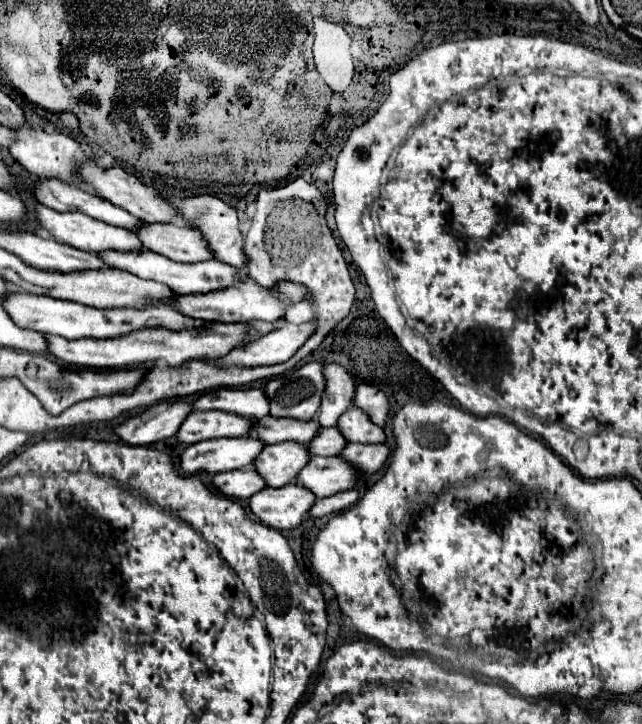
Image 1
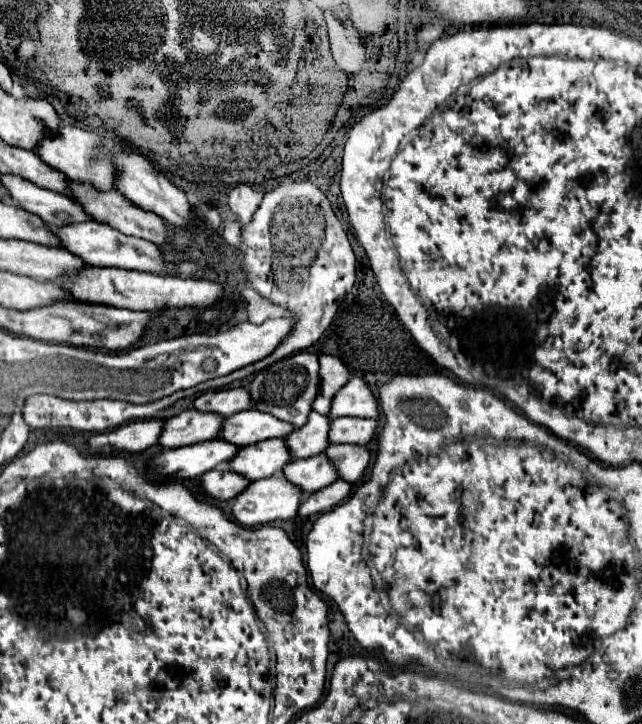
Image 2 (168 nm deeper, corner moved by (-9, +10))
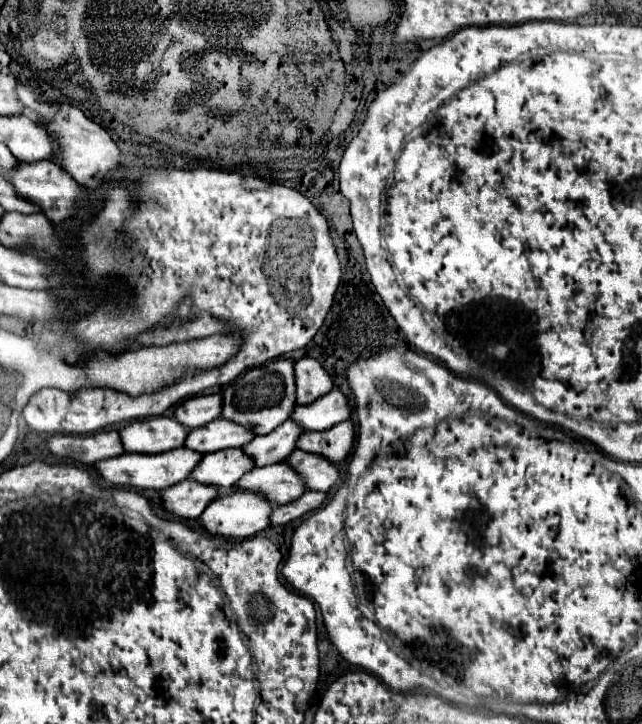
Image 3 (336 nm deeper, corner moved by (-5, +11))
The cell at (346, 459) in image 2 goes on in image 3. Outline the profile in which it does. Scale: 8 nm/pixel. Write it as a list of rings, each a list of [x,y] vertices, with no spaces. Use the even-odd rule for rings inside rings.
[[[295,449],[295,453],[287,457],[287,463],[303,477],[305,487],[311,491],[329,491],[339,481],[339,467],[317,453]]]

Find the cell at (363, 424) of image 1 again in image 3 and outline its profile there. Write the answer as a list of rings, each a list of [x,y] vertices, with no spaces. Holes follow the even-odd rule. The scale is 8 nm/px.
[[[343,421],[327,431],[305,431],[299,439],[299,449],[309,453],[321,453],[331,463],[347,459],[355,443],[353,421]]]

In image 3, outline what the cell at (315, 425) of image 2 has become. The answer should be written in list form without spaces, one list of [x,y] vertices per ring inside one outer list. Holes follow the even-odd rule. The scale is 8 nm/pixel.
[[[285,421],[279,425],[279,429],[263,437],[255,437],[255,441],[247,443],[243,449],[255,459],[255,465],[259,467],[279,463],[297,449],[297,441],[303,433],[305,429],[299,427],[297,421]]]

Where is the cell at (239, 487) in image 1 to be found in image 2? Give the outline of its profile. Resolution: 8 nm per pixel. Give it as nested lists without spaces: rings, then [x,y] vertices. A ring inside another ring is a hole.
[[[215,468],[201,476],[199,486],[201,492],[209,498],[231,500],[239,494],[239,490],[243,490],[243,486],[249,486],[249,482],[241,474],[231,474],[231,470],[223,472],[223,468]]]

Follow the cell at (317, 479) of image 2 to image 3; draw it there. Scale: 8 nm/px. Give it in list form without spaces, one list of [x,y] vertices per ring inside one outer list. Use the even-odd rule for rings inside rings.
[[[285,461],[249,471],[233,489],[251,489],[263,493],[277,505],[291,503],[307,491],[303,479],[299,479],[299,473],[295,473],[295,469],[291,469],[291,465],[287,465]]]

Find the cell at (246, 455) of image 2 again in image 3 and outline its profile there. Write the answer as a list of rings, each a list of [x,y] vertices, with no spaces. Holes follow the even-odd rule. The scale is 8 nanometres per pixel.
[[[233,447],[203,455],[201,463],[191,473],[191,479],[207,485],[217,485],[225,495],[233,489],[235,481],[239,481],[239,477],[251,469],[255,469],[253,457],[249,457],[243,447]]]

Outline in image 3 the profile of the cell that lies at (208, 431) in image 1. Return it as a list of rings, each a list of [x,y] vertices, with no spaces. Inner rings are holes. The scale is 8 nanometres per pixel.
[[[147,417],[121,429],[121,441],[129,453],[163,453],[183,447],[187,433],[173,417]]]

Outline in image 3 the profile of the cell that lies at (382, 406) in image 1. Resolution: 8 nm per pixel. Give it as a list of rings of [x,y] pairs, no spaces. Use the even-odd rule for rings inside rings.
[[[335,387],[311,405],[297,405],[291,419],[299,421],[307,431],[325,431],[341,421],[351,419],[351,405],[343,391]]]

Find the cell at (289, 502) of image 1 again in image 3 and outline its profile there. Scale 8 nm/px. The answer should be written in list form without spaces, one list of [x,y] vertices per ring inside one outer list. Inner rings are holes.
[[[231,491],[217,497],[201,515],[201,525],[209,533],[229,537],[251,537],[271,523],[275,505],[267,497],[251,491]]]

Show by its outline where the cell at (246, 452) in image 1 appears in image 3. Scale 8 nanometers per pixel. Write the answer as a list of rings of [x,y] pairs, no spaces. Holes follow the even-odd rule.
[[[179,447],[179,449],[171,449],[171,453],[123,453],[119,457],[111,457],[105,461],[95,463],[99,475],[115,485],[115,487],[135,487],[135,489],[167,489],[171,485],[177,485],[179,481],[187,479],[193,471],[195,465],[199,465],[199,461],[203,459],[203,453],[195,453],[193,449],[187,447]]]

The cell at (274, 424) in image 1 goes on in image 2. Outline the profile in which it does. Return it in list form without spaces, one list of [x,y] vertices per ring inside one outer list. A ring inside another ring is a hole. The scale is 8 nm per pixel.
[[[243,410],[223,420],[217,438],[235,446],[249,446],[269,438],[283,438],[291,430],[293,426],[287,426],[287,422],[271,418],[271,414],[259,414],[257,410]]]

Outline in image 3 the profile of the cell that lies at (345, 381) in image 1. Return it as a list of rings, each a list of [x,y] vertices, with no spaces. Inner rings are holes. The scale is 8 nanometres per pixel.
[[[305,357],[295,363],[297,379],[297,403],[309,405],[333,389],[331,375],[323,369],[317,359]]]

